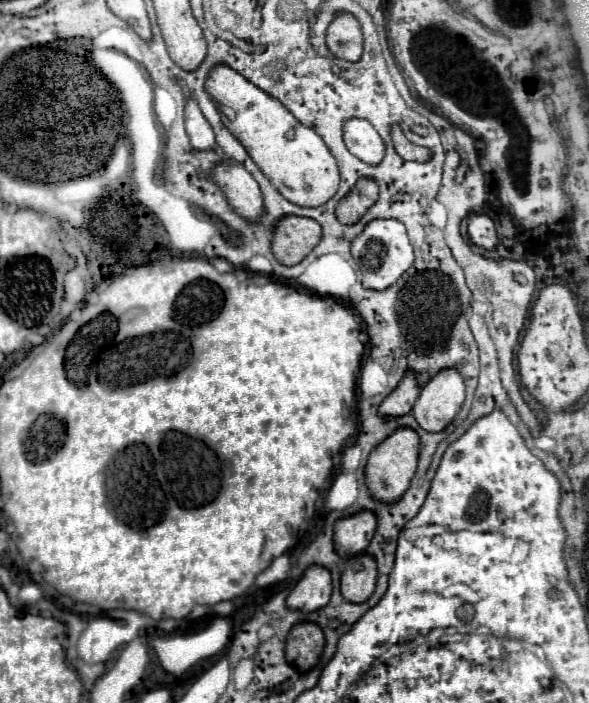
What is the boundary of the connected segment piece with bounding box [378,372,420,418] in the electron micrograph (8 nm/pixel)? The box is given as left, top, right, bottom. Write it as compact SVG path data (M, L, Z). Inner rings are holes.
M412 372L406 374L406 378L400 382L400 386L384 398L384 402L378 408L378 416L382 418L400 418L412 412L412 406L416 398L420 396L420 386L418 380Z

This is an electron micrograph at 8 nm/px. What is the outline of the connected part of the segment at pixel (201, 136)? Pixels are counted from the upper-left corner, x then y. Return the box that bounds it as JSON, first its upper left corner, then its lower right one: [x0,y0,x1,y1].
[178,82,216,152]

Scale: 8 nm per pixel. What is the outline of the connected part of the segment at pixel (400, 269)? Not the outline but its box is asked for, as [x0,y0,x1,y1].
[352,220,414,290]

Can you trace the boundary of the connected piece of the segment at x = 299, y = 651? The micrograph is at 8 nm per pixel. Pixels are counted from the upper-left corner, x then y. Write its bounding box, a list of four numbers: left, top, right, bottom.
[286,624,324,674]

